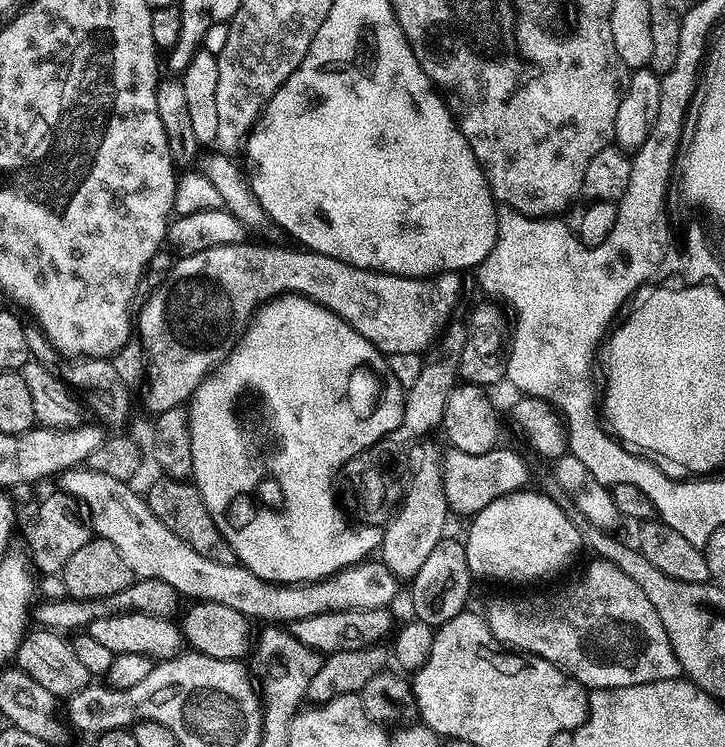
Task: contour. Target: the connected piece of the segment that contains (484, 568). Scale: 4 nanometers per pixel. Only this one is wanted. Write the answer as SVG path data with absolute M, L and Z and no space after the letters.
M521 490L519 492L511 492L502 498L498 498L494 502L490 502L490 506L486 506L482 511L477 512L471 519L468 528L468 540L463 541L464 549L466 550L466 562L470 566L473 577L484 580L505 580L508 584L528 584L531 580L540 580L543 576L552 576L555 572L560 572L572 559L576 556L576 551L581 551L582 545L580 543L580 535L576 529L575 519L560 509L561 505L556 503L551 496L545 496L543 491L536 490L536 492L528 492L529 490Z

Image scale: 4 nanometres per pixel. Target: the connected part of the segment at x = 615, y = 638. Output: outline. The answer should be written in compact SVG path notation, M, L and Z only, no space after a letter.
M592 558L589 561L588 569L581 574L580 580L558 589L556 596L548 596L545 600L494 601L486 613L493 637L509 649L529 656L540 656L558 665L589 690L681 679L680 663L670 646L670 638L666 638L666 629L662 627L654 606L650 606L646 599L646 594L642 594L642 589L608 560Z

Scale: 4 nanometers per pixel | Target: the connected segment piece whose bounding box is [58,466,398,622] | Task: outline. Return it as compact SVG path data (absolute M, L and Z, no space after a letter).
M81 466L78 468L70 468L67 472L63 473L58 480L59 487L63 491L67 492L77 505L88 507L87 519L90 521L90 527L97 537L101 540L108 540L116 547L118 554L122 554L122 562L126 562L126 566L130 566L133 577L136 578L158 578L162 582L167 582L170 586L174 586L174 590L179 592L181 597L187 598L192 602L207 602L209 604L221 604L222 606L230 606L230 610L238 610L238 614L248 617L249 621L257 622L256 620L264 620L262 622L284 622L280 620L288 620L287 622L295 622L302 618L310 618L311 616L317 616L318 614L326 614L327 612L345 612L346 610L366 610L367 608L388 608L391 605L391 600L396 596L396 587L398 587L398 581L388 567L385 566L379 559L369 558L361 563L352 564L348 568L343 568L340 572L333 573L332 576L326 576L322 580L310 580L307 582L301 582L298 584L276 584L272 580L263 580L258 578L258 574L254 574L249 568L244 567L243 564L237 562L234 564L223 564L222 562L214 562L210 558L206 558L202 554L198 554L198 550L194 550L194 546L190 546L186 542L182 542L182 538L178 538L178 534L174 534L174 530L170 530L166 527L161 520L155 516L150 510L147 499L143 495L140 496L131 487L131 483L119 480L118 478L110 478L107 474L98 474L92 471L87 466Z

